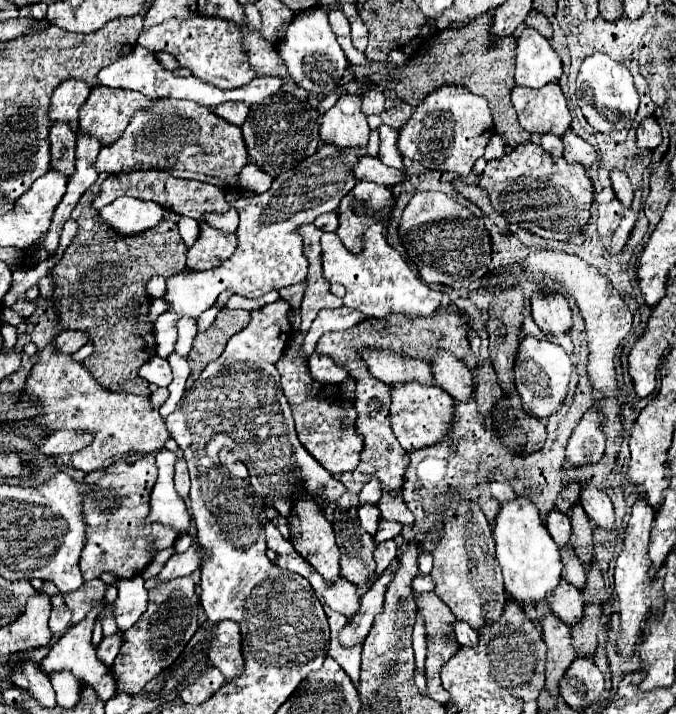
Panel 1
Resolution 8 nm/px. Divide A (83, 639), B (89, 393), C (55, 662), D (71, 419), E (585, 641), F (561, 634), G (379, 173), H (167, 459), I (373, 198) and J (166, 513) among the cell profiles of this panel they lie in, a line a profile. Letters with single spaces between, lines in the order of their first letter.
A C
B D
E
F
G
H J
I

